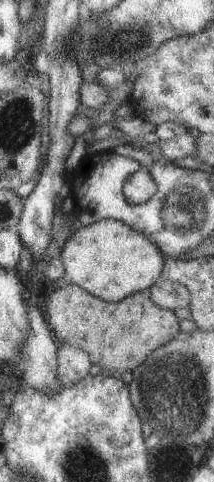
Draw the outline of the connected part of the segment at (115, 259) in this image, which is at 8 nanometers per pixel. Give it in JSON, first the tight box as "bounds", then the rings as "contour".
{"bounds":[59,219,191,311],"contour":[[[102,219],[85,227],[79,226],[65,240],[59,255],[64,265],[64,276],[61,284],[78,285],[90,294],[108,302],[118,302],[118,300],[122,300],[131,294],[149,290],[152,302],[160,308],[177,311],[189,306],[191,296],[188,289],[182,284],[165,279],[161,275],[166,258],[156,244],[148,240],[142,233],[120,221]]]}

